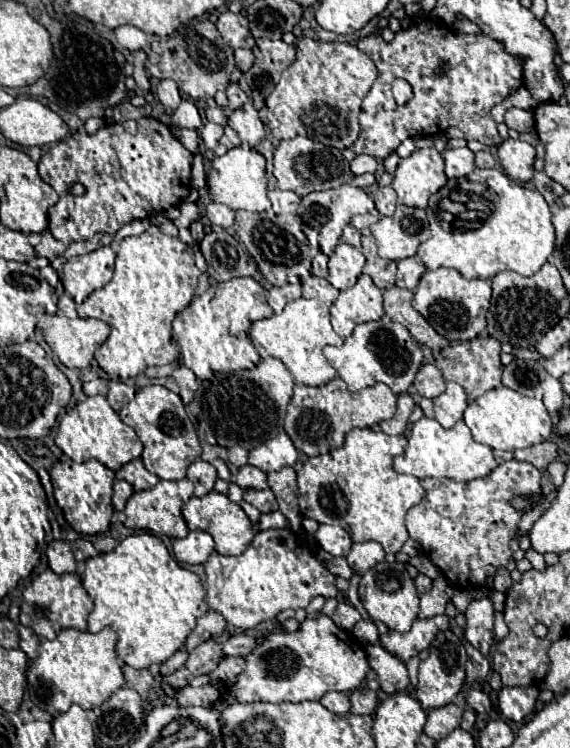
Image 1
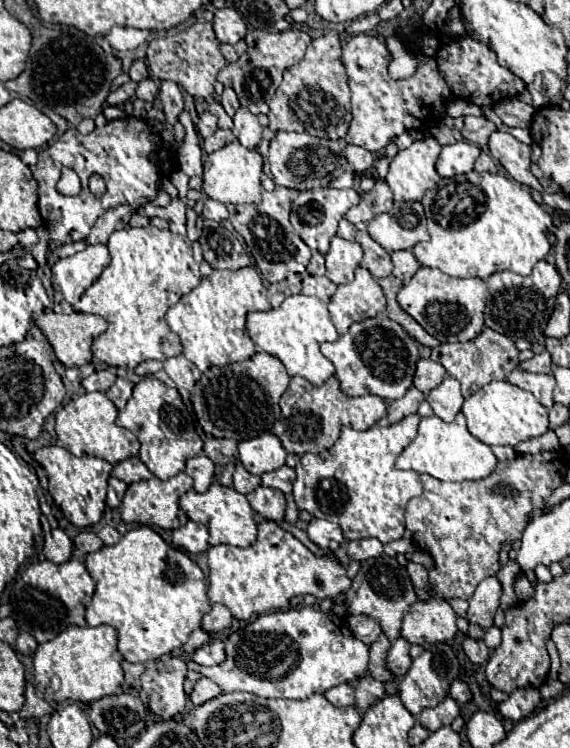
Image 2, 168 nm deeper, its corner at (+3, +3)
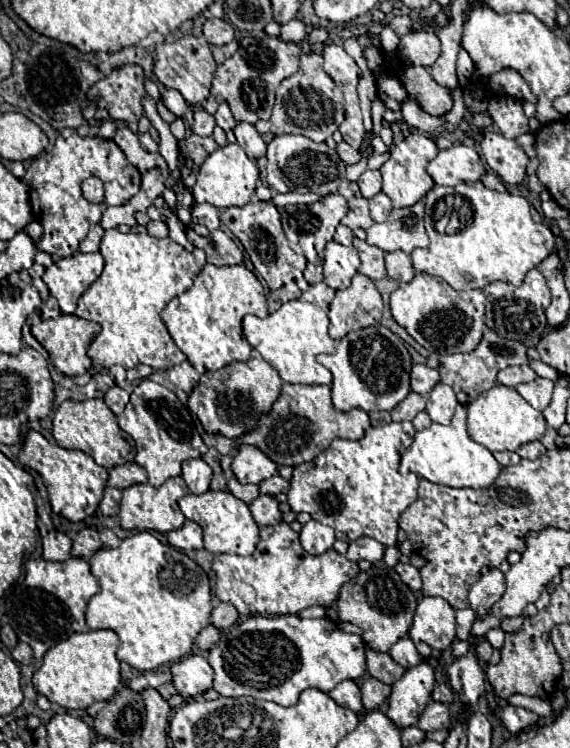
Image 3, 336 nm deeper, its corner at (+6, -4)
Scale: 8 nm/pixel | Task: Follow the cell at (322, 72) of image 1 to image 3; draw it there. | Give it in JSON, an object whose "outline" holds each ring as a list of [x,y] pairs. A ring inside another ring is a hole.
{"outline":[[[310,52],[300,56],[300,68],[296,74],[286,78],[278,92],[276,92],[276,104],[272,110],[272,134],[302,134],[314,142],[326,142],[344,122],[344,98],[342,90],[336,86],[336,82],[324,72],[322,68],[324,58],[320,52]]]}

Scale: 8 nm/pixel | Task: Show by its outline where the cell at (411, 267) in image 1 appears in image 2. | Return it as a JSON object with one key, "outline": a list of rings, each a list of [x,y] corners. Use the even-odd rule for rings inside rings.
{"outline":[[[405,249],[405,251],[393,251],[391,259],[393,259],[393,265],[395,265],[393,267],[393,275],[397,279],[401,279],[403,283],[407,283],[417,273],[417,269],[421,267],[419,261],[415,259],[413,251],[409,251],[409,249]]]}

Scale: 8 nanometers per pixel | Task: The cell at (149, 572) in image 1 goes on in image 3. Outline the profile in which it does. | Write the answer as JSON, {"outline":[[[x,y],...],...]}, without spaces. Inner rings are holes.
{"outline":[[[138,532],[120,542],[118,548],[102,548],[90,558],[90,570],[100,584],[100,592],[88,602],[86,624],[90,630],[108,628],[120,638],[118,660],[138,670],[156,670],[158,666],[180,660],[192,650],[198,632],[210,624],[210,580],[206,572],[184,552],[162,544],[150,532]]]}

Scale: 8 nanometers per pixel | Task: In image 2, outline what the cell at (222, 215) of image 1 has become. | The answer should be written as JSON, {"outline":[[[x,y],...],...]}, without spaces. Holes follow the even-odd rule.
{"outline":[[[205,199],[205,207],[203,207],[203,217],[205,219],[213,219],[213,221],[223,221],[229,217],[227,209],[223,203],[215,201],[215,199]]]}

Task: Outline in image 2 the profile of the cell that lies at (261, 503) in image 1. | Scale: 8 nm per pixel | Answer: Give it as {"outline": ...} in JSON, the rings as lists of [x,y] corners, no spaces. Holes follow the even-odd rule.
{"outline":[[[257,487],[253,493],[247,495],[251,507],[265,519],[271,521],[281,521],[285,515],[285,497],[281,491],[271,489],[271,487]]]}

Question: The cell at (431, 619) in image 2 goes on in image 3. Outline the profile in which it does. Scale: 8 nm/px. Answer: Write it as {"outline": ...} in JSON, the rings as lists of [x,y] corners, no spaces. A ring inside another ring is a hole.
{"outline":[[[422,598],[408,632],[410,640],[414,644],[426,642],[434,650],[444,650],[452,644],[454,632],[454,608],[444,598]]]}

